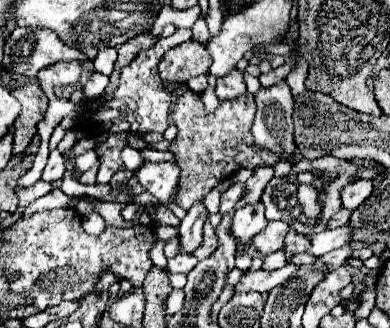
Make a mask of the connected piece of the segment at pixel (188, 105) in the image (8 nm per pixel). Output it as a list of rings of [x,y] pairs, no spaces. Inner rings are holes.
[[[185,90],[177,98],[177,102],[171,108],[171,120],[177,126],[177,136],[175,136],[175,140],[171,140],[171,146],[169,146],[169,152],[173,152],[173,156],[177,160],[177,166],[181,168],[181,174],[179,174],[179,192],[175,194],[175,204],[177,206],[189,210],[193,206],[193,202],[203,200],[205,194],[209,194],[219,182],[223,182],[225,178],[229,178],[239,168],[273,166],[277,160],[281,160],[273,152],[265,150],[265,148],[259,148],[253,142],[253,136],[251,136],[253,118],[255,118],[255,98],[249,92],[245,92],[243,96],[239,96],[235,100],[221,100],[219,102],[219,108],[215,112],[211,112],[211,114],[205,112],[201,94],[195,94],[191,90]]]

